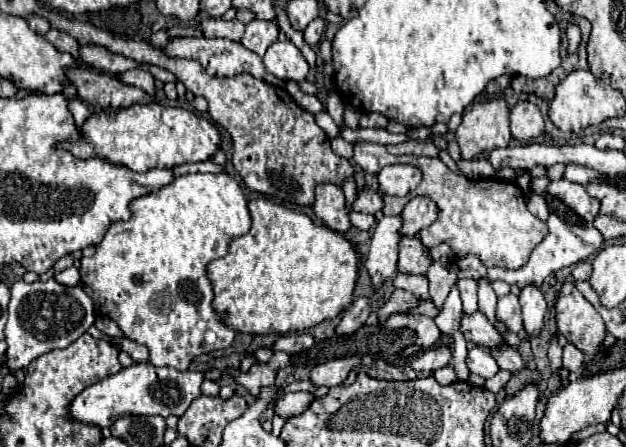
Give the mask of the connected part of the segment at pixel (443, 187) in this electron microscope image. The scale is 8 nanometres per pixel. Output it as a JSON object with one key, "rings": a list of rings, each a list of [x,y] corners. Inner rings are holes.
{"rings":[[[358,142],[354,144],[354,158],[352,158],[366,174],[378,174],[388,164],[410,164],[422,170],[422,182],[416,190],[412,190],[404,198],[390,198],[384,196],[384,216],[399,215],[404,206],[414,196],[428,196],[438,206],[438,220],[418,232],[420,242],[432,250],[438,244],[448,244],[456,258],[464,258],[474,254],[486,268],[508,268],[516,270],[522,268],[534,246],[538,246],[544,236],[548,234],[548,226],[532,216],[526,208],[522,190],[510,182],[502,182],[498,178],[488,180],[468,180],[462,174],[452,172],[442,160],[426,158],[426,156],[394,156],[388,154],[382,144],[372,142]]]}

